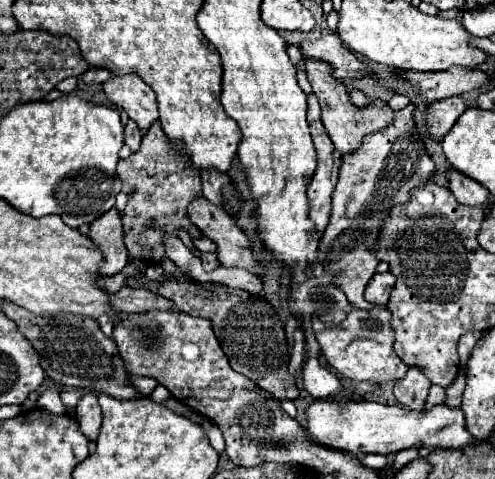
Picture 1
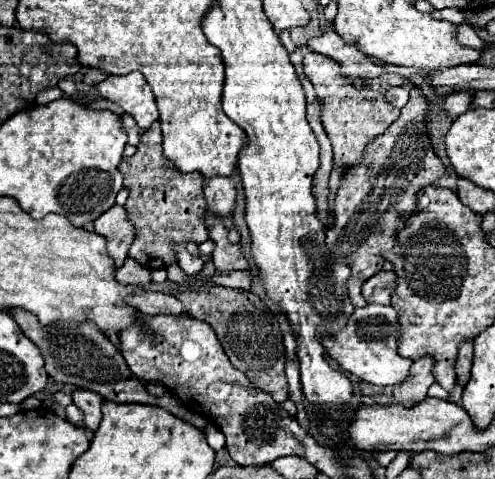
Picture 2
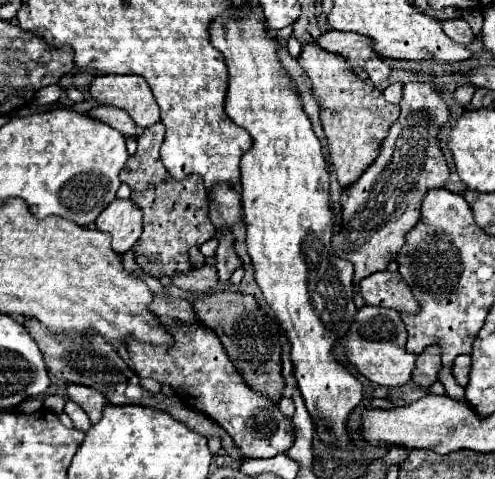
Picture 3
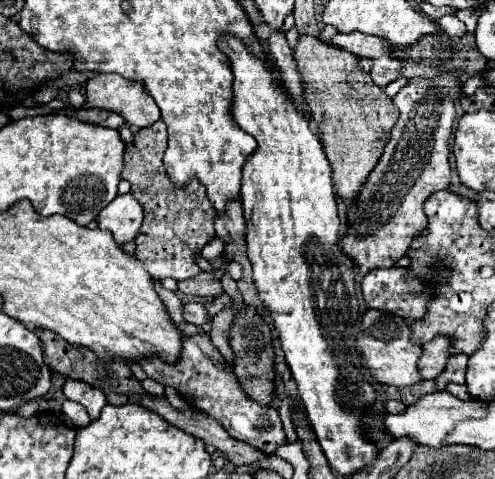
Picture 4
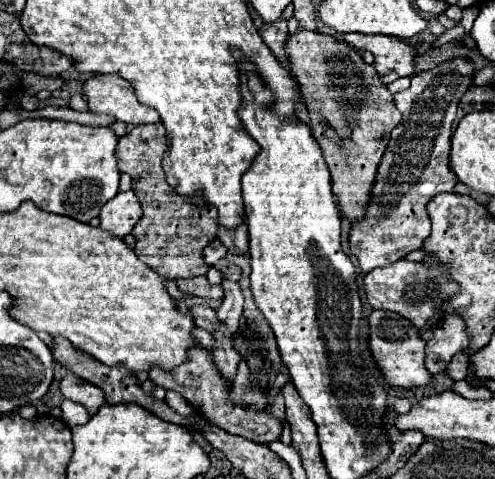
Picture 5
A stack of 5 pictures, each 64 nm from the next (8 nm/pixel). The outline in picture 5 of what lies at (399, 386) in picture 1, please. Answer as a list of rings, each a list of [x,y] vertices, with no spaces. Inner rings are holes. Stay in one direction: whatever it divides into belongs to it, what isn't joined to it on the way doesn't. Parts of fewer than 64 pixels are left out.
[[[448,314],[434,330],[426,346],[426,368],[432,374],[444,372],[456,352],[464,352],[470,346],[466,324],[460,316]]]

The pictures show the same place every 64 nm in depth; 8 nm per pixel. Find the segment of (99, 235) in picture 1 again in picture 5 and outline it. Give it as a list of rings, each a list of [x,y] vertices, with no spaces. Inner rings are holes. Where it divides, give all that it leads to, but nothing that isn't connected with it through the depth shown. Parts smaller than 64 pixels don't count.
[[[132,190],[118,192],[116,198],[108,200],[100,212],[100,228],[110,232],[116,238],[124,238],[132,232],[134,224],[142,216],[140,202]]]

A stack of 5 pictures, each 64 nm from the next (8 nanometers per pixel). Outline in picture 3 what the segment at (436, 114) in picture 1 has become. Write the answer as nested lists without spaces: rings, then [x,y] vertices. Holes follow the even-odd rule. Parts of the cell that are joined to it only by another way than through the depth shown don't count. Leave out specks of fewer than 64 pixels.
[[[462,84],[462,86],[456,88],[454,96],[456,96],[456,100],[460,102],[460,106],[466,106],[466,104],[470,102],[470,98],[474,96],[474,90],[476,90],[476,88],[472,88],[472,84]]]

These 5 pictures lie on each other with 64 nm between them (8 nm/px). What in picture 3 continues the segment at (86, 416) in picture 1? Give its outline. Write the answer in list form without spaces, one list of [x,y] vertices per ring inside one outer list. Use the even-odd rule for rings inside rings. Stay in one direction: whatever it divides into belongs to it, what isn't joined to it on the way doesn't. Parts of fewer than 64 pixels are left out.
[[[68,384],[66,396],[68,396],[68,400],[72,400],[84,408],[84,412],[90,416],[92,424],[96,424],[100,420],[102,408],[106,404],[106,398],[100,392],[96,392],[94,388],[82,386],[82,384]]]

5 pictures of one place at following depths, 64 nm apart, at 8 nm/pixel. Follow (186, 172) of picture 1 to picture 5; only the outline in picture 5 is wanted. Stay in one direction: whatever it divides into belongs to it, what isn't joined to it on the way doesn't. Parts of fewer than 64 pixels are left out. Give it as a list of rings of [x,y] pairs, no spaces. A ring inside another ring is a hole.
[[[162,122],[148,124],[148,126],[134,126],[126,136],[120,138],[116,148],[118,170],[132,176],[132,190],[136,192],[144,210],[142,218],[132,230],[136,238],[134,252],[146,266],[156,270],[166,280],[206,276],[208,264],[204,262],[202,250],[206,248],[206,242],[212,242],[216,238],[218,212],[212,206],[196,208],[190,200],[184,200],[182,196],[176,194],[172,186],[168,186],[164,170],[160,166],[164,150],[166,150],[166,130]],[[200,224],[210,234],[206,240],[202,240],[204,244],[200,244],[198,238]]]

